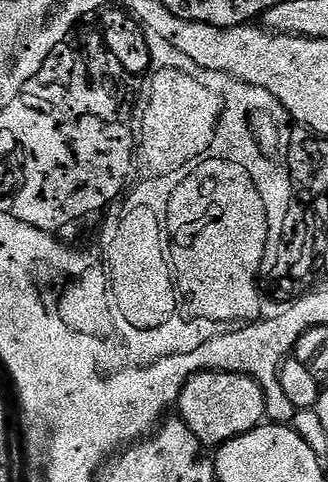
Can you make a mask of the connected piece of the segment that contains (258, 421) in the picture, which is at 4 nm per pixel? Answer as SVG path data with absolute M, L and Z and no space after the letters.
M198 371L187 379L182 388L176 413L203 445L217 447L263 424L266 417L266 400L258 382L248 375Z

